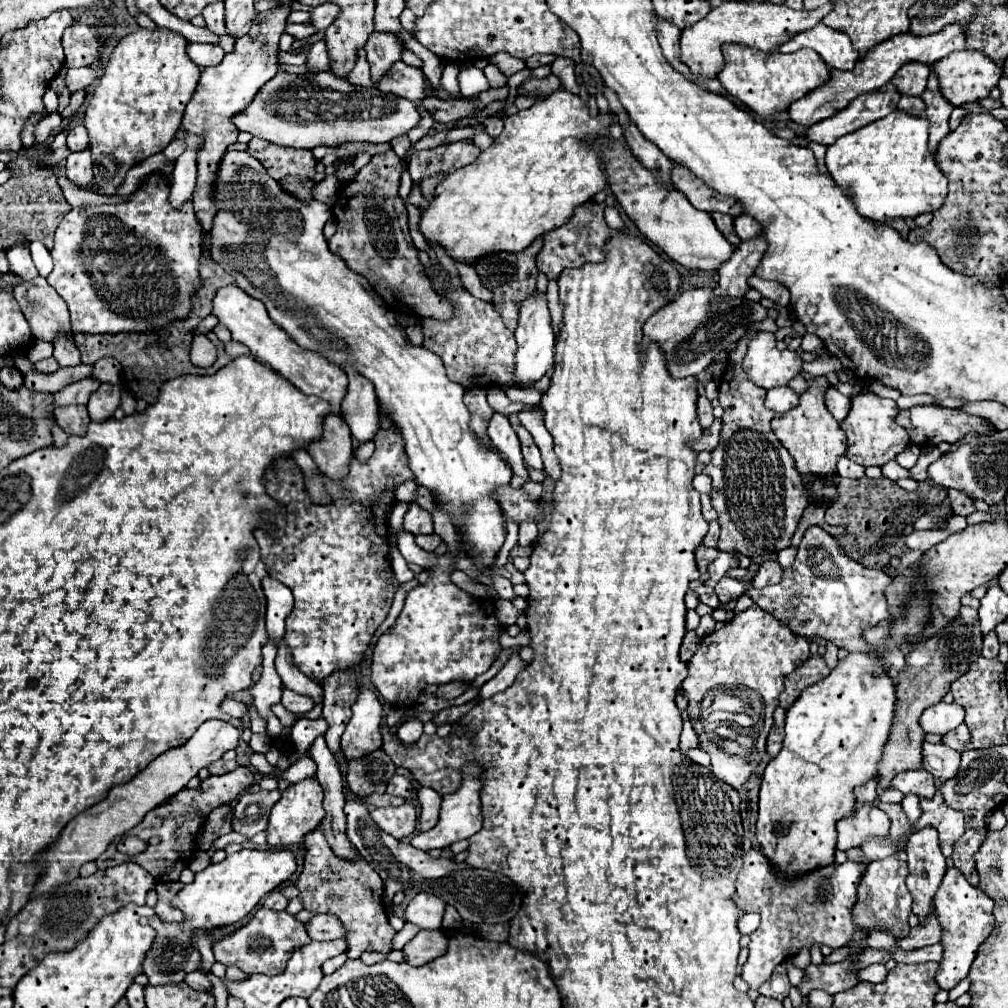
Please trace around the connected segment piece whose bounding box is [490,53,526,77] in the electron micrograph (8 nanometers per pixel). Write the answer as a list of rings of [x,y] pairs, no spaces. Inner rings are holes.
[[[498,53],[498,55],[490,57],[490,63],[494,63],[506,77],[510,77],[510,75],[514,75],[526,67],[524,61],[514,59],[512,55],[506,55],[506,53]]]

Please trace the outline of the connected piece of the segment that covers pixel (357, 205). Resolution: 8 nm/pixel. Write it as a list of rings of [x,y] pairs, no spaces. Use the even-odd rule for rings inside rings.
[[[386,151],[374,155],[350,183],[342,185],[340,199],[332,207],[338,231],[330,237],[328,247],[344,259],[348,269],[362,275],[390,309],[408,307],[422,317],[450,319],[452,305],[432,289],[418,261],[418,251],[408,231],[408,213],[398,195],[400,173],[402,159],[394,151]]]

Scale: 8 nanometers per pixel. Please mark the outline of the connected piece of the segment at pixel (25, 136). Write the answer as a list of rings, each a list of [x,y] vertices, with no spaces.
[[[34,115],[28,123],[26,123],[26,127],[24,127],[24,131],[22,131],[22,147],[32,147],[34,145],[34,125],[38,123],[42,119],[42,115]]]

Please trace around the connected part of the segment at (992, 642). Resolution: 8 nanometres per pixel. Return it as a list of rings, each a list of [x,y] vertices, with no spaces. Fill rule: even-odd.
[[[990,631],[990,633],[984,635],[982,655],[984,655],[984,657],[994,657],[994,655],[998,655],[998,637],[996,637],[994,631]]]

